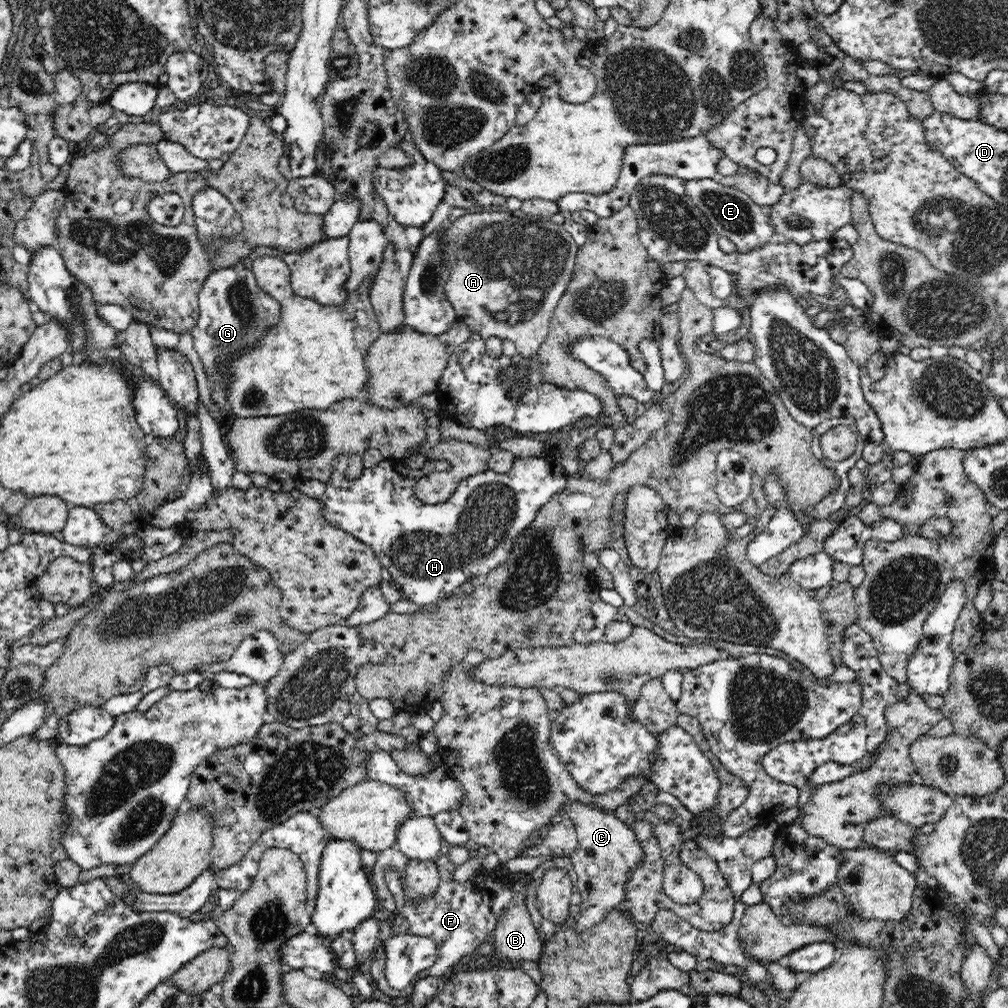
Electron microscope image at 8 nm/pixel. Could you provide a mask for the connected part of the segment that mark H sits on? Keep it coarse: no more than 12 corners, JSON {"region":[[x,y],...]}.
{"region":[[515,456],[424,504],[389,457],[332,460],[324,519],[371,546],[408,601],[432,604],[508,558],[569,477]]}

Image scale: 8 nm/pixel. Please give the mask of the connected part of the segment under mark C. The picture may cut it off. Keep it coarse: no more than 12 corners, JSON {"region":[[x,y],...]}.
{"region":[[593,804],[560,808],[578,849],[576,932],[625,902],[644,858],[627,824]]}

